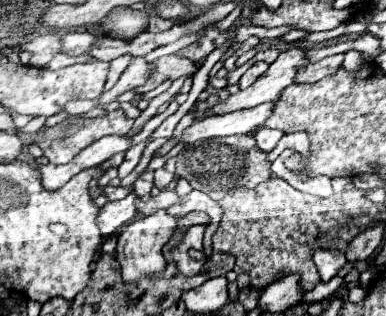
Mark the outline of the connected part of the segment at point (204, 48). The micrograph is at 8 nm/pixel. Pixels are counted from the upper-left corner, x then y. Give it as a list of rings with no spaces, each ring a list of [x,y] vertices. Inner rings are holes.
[[[208,27],[204,37],[200,37],[196,43],[188,45],[186,49],[178,51],[178,55],[186,57],[186,59],[190,59],[190,61],[198,61],[198,59],[204,59],[208,53],[212,53],[212,51],[216,49],[216,45],[214,45],[214,39],[216,39],[218,35],[220,35],[220,31],[218,31],[216,27]]]

